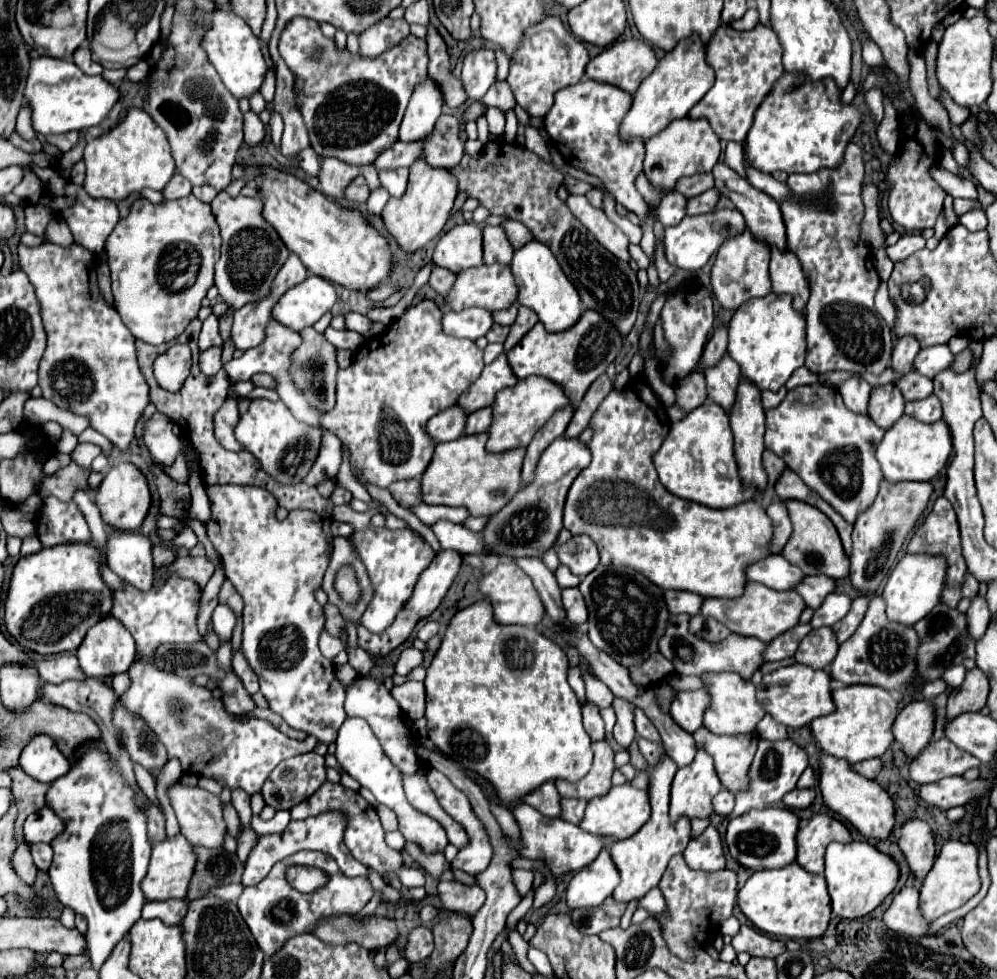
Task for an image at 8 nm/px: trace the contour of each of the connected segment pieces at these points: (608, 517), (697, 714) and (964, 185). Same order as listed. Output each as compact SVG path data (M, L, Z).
M643 377L635 383L629 383L623 393L613 389L595 411L591 427L595 433L587 447L591 449L593 459L591 465L577 475L567 493L563 527L569 529L571 535L589 535L599 547L603 567L631 567L661 589L683 589L703 597L721 599L739 597L747 583L745 567L769 555L767 543L771 541L773 531L765 509L753 499L731 509L707 509L691 501L687 501L683 507L683 499L671 495L659 483L651 457L667 437L671 421L665 407L659 403Z
M705 689L679 691L671 701L669 715L681 729L693 733L703 725L703 713L707 705L709 705L709 695Z
M935 165L935 169L931 171L931 175L935 177L935 181L953 197L963 197L963 199L971 199L971 201L979 201L977 197L977 187L971 179L963 179L957 177L949 171L945 171L941 165Z

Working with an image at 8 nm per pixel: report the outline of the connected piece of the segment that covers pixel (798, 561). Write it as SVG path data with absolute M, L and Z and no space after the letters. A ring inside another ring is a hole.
M783 501L787 507L787 513L791 515L793 533L787 545L783 547L781 555L791 563L797 565L805 575L829 575L833 579L841 579L849 575L849 559L843 553L841 539L837 535L835 525L829 521L827 515L823 515L817 507L811 507L803 501Z

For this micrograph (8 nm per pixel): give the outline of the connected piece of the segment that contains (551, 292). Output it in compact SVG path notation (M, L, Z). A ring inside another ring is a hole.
M537 239L527 241L523 247L515 249L513 261L511 261L511 273L515 277L515 283L519 287L517 303L523 307L533 309L539 315L539 321L545 325L547 331L557 333L569 329L577 319L581 317L581 299L577 289L569 283L569 279L563 275L559 263L547 249L547 245L539 243Z

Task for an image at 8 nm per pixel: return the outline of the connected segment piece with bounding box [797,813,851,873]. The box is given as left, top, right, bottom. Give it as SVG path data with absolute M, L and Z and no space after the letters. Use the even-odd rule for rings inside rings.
M813 815L811 821L797 833L797 863L809 873L823 873L823 857L831 841L851 843L849 829L829 815Z

